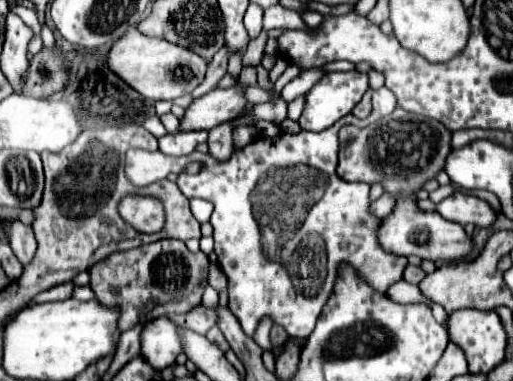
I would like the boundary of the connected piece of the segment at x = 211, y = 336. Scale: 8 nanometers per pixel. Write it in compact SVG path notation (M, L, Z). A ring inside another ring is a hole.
M211 327L209 331L207 331L207 335L205 335L211 343L215 343L219 349L223 349L223 351L227 351L229 349L229 345L227 345L227 341L225 341L225 337L223 337L223 333L219 331L219 327Z

